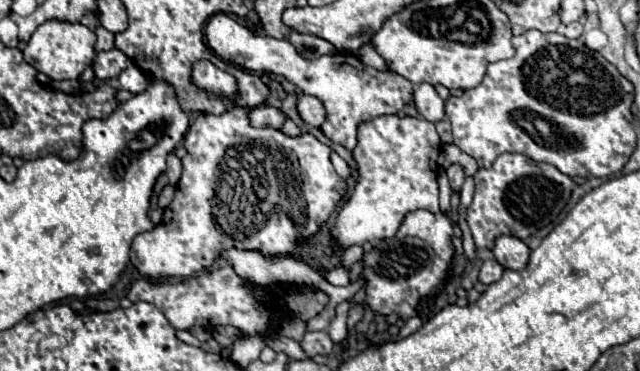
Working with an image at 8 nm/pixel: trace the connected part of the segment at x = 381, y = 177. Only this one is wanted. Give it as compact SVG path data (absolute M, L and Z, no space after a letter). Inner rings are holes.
M383 115L359 125L357 147L353 161L357 165L357 179L351 197L337 213L331 229L337 247L363 245L367 241L381 241L393 237L403 217L415 209L439 213L439 185L437 185L437 157L441 139L435 125L419 117Z

